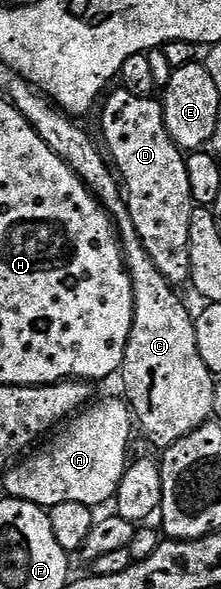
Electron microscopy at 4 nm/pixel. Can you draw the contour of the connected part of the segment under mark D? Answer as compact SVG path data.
M114 90L101 104L102 135L106 138L105 150L117 174L124 180L126 206L130 209L132 225L136 225L144 249L148 249L148 255L156 261L156 269L164 273L171 285L185 284L190 278L188 229L196 206L192 185L188 185L186 155L172 141L162 104L157 98L136 97L136 93Z

